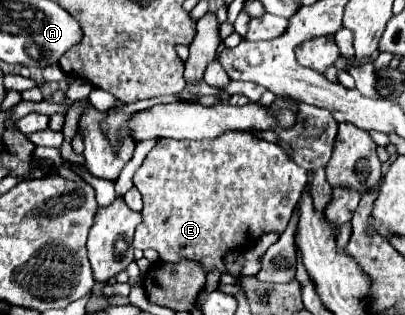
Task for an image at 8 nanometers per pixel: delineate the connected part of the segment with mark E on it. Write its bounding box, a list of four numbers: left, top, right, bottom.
[133,131,307,271]

